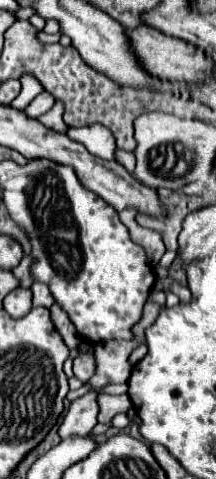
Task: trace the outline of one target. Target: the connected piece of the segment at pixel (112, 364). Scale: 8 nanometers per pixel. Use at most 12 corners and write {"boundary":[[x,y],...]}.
{"boundary":[[145,304],[143,320],[131,340],[95,346],[97,368],[89,384],[101,390],[109,382],[127,382],[131,352],[145,342],[159,306]]}

